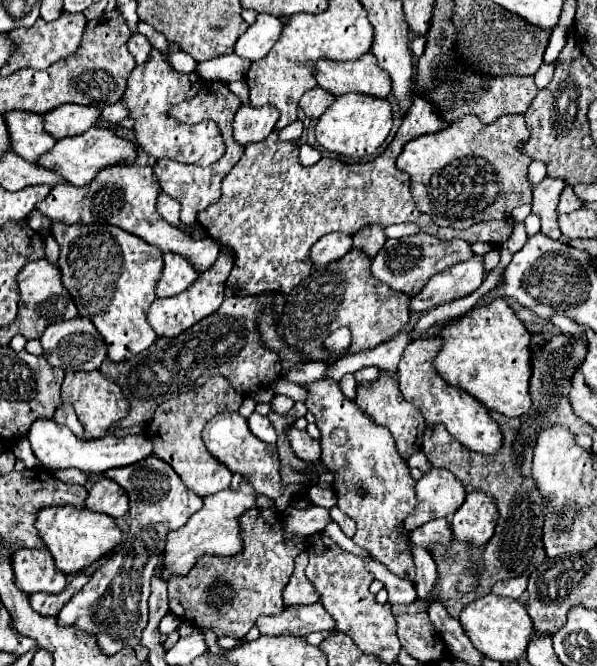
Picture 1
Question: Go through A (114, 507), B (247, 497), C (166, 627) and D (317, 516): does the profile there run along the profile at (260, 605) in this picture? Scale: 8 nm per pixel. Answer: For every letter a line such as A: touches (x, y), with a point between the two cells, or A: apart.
A: apart
B: touches (217, 554)
C: touches (175, 615)
D: touches (283, 530)

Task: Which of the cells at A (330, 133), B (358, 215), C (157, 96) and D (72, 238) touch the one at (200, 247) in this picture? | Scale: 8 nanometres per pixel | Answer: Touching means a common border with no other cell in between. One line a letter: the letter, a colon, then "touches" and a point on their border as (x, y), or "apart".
A: apart
B: touches (214, 240)
C: touches (146, 152)
D: touches (112, 225)

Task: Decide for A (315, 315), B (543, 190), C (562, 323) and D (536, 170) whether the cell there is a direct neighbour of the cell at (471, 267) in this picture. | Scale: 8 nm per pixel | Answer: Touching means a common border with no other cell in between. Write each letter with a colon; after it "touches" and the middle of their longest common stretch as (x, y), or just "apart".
A: touches (408, 304)
B: apart
C: apart
D: apart

